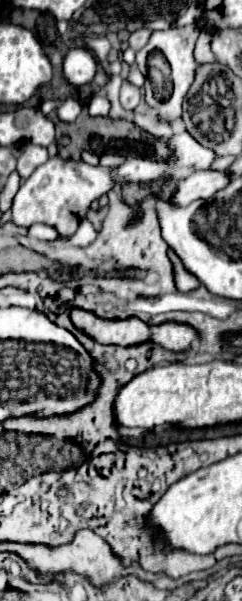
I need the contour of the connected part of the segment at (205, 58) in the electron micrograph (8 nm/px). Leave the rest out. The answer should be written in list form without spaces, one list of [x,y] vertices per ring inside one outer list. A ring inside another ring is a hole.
[[[200,32],[200,38],[198,38],[196,50],[194,50],[194,58],[200,66],[214,62],[214,54],[210,50],[210,40],[212,40],[212,32]]]

